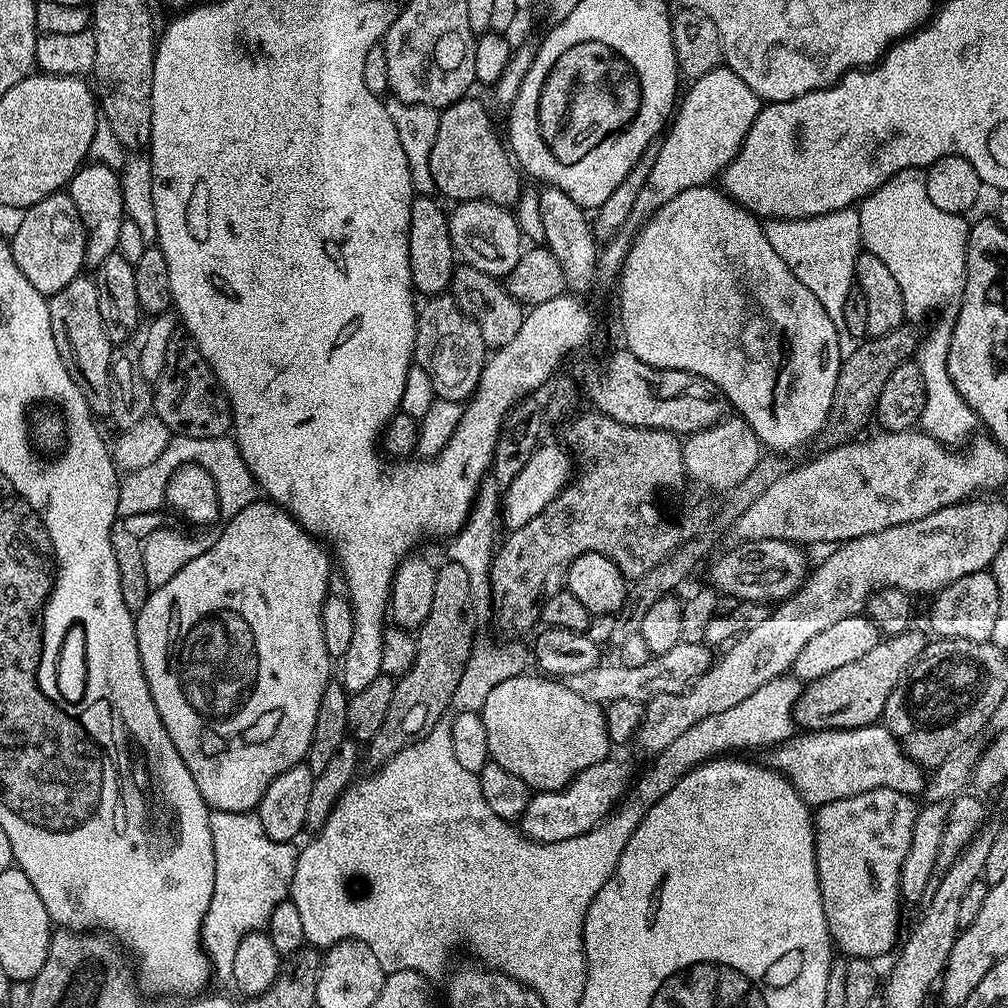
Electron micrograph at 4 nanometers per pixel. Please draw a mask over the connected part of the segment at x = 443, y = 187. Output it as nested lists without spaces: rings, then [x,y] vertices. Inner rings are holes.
[[[466,95],[439,113],[438,134],[429,158],[433,186],[445,201],[489,200],[511,209],[520,201],[521,173],[505,141],[496,137],[483,102],[474,96]]]

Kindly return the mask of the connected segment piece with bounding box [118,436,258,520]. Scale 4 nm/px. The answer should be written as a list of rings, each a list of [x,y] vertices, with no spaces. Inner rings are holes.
[[[176,436],[168,445],[166,450],[162,450],[155,462],[150,462],[150,466],[142,466],[142,470],[127,473],[120,482],[120,497],[118,498],[118,513],[124,516],[140,516],[143,512],[156,512],[161,507],[171,513],[174,510],[172,499],[175,497],[168,490],[168,476],[166,472],[170,472],[180,460],[198,460],[202,462],[206,468],[210,468],[212,472],[216,472],[216,476],[220,478],[220,486],[222,486],[222,494],[226,496],[226,518],[234,518],[234,514],[238,514],[243,508],[249,508],[258,500],[258,485],[256,479],[250,474],[250,470],[246,466],[246,462],[242,458],[242,454],[238,450],[235,439],[228,436],[219,436],[218,438],[190,438],[189,436]]]

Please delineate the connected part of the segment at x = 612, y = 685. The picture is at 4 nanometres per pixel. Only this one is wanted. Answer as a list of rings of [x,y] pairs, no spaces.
[[[681,642],[672,650],[653,655],[642,666],[629,667],[619,662],[613,662],[613,664],[601,662],[583,674],[567,677],[566,683],[570,690],[574,690],[574,694],[579,694],[582,698],[601,706],[618,702],[618,698],[634,698],[647,702],[662,694],[678,694],[686,691],[706,669],[712,667],[714,663],[712,652],[713,649],[703,642],[697,642],[697,644]]]

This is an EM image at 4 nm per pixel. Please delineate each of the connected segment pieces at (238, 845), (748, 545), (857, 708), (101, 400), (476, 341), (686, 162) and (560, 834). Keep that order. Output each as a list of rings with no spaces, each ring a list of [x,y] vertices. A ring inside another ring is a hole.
[[[209,811],[210,834],[214,846],[214,894],[210,898],[210,906],[206,910],[206,918],[200,927],[200,942],[208,955],[210,972],[225,982],[231,981],[234,970],[234,957],[238,950],[238,942],[246,938],[246,934],[267,929],[270,914],[282,901],[289,899],[292,890],[292,879],[296,869],[298,848],[292,842],[274,842],[262,830],[262,822],[255,811],[250,812],[218,812]]]
[[[745,540],[735,546],[712,568],[711,583],[718,593],[734,596],[740,602],[779,602],[803,587],[810,572],[803,547],[789,540]]]
[[[915,630],[900,632],[897,636],[881,639],[880,644],[874,646],[874,650],[862,654],[862,658],[833,670],[825,677],[811,681],[801,691],[800,701],[796,704],[795,715],[798,717],[799,723],[805,729],[813,732],[828,732],[832,728],[861,728],[867,724],[877,723],[884,715],[884,707],[890,698],[890,694],[899,686],[900,681],[908,675],[909,668],[924,653],[925,647],[926,639],[924,640],[922,633],[915,632]]]
[[[91,275],[74,277],[58,294],[47,297],[50,310],[50,330],[54,330],[54,346],[70,370],[70,378],[82,390],[82,398],[97,417],[110,413],[110,354],[114,345],[106,338],[106,326],[102,326],[102,310],[98,310],[98,290]]]
[[[450,294],[429,296],[416,313],[414,338],[415,367],[426,370],[437,397],[441,400],[464,402],[480,387],[480,375],[486,359],[486,345],[482,330],[458,306]]]
[[[726,66],[710,70],[710,74],[702,74],[687,85],[688,93],[683,93],[674,119],[670,127],[663,133],[659,141],[658,159],[650,169],[650,178],[646,178],[646,186],[638,193],[638,202],[634,202],[634,210],[630,210],[630,218],[626,218],[626,226],[609,240],[603,241],[598,252],[598,272],[601,277],[615,281],[624,267],[628,251],[637,232],[645,220],[649,220],[656,211],[670,198],[678,198],[682,190],[703,188],[711,185],[719,172],[727,169],[730,161],[740,153],[750,126],[754,126],[754,118],[760,113],[762,101],[760,97],[738,78]]]
[[[609,758],[582,770],[576,775],[565,788],[559,788],[553,792],[536,792],[529,799],[523,816],[518,821],[518,827],[525,836],[545,844],[546,842],[566,842],[566,838],[578,838],[578,834],[586,834],[594,830],[608,816],[612,815],[614,809],[624,799],[630,787],[630,776],[628,780],[628,768],[619,764],[615,758]]]

